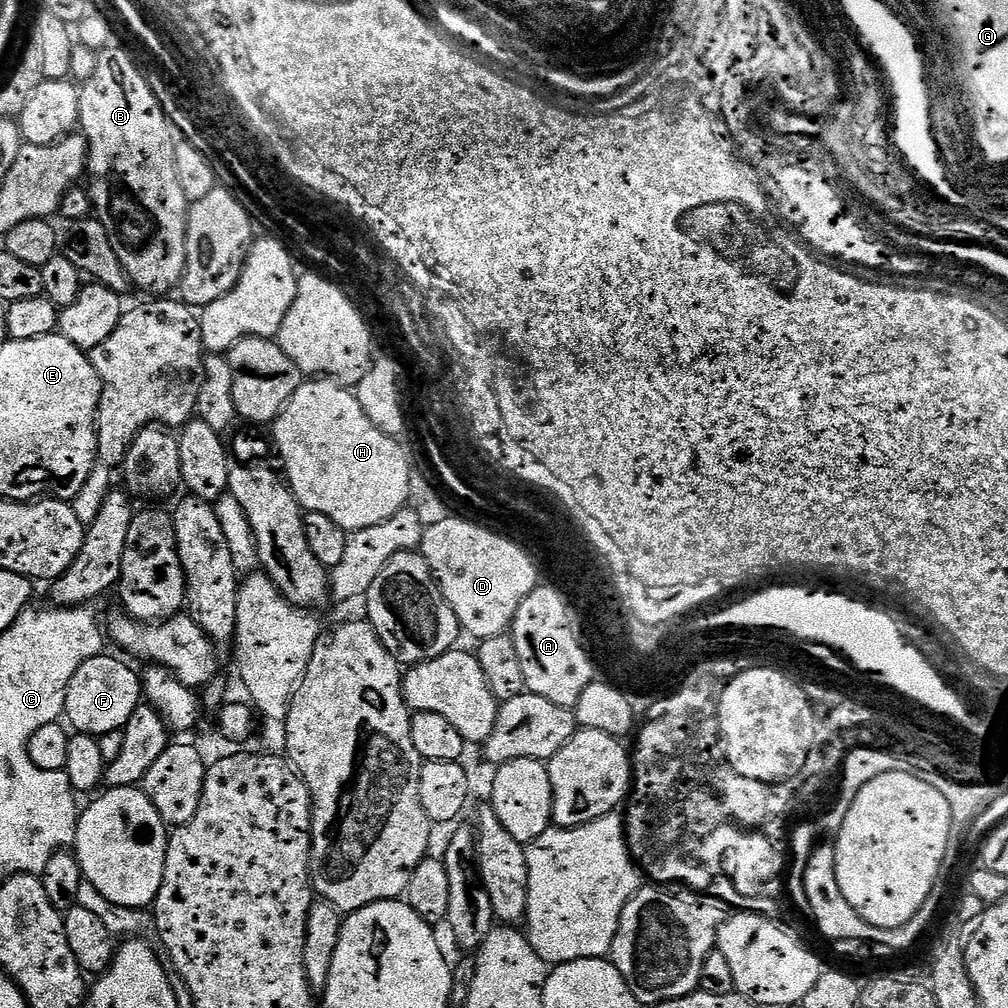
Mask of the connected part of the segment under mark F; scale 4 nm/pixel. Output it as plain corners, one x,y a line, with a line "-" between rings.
101,654
90,658
90,662
82,662
82,666
78,666
78,674
70,678
70,686
66,690
64,716
73,729
76,727
77,733
99,738
111,732
119,732
127,726
130,714
134,714
134,710
142,703
142,680
138,672
130,665
108,655

